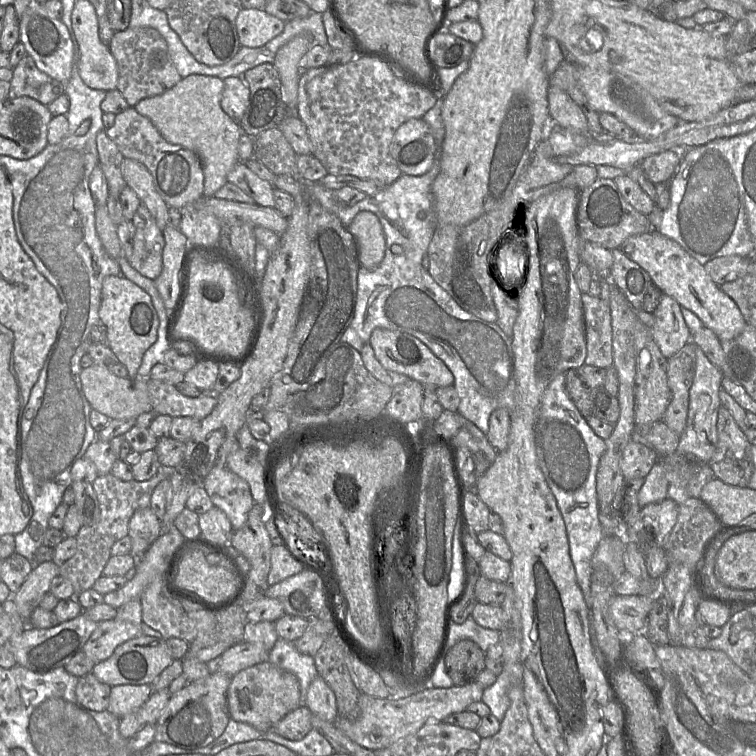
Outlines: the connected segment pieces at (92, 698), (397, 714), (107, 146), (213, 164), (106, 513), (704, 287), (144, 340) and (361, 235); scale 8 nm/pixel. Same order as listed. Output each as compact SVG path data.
M91 672L80 677L75 688L75 695L80 704L92 711L108 709L111 687L99 681Z
M476 681L450 688L426 687L402 699L374 697L360 692L358 698L360 716L356 720L348 720L337 715L333 724L359 745L378 750L415 733L426 722L443 721L449 714L464 711L470 704L481 701L483 692L484 688Z
M105 130L98 132L96 146L98 152L98 166L103 172L109 195L119 197L122 189L126 186L120 167L122 160L126 157L120 153Z
M189 75L161 95L139 101L134 108L147 117L171 144L181 145L200 159L204 174L203 195L213 196L227 181L227 175L238 163L238 142L244 134L239 124L221 107L224 81L205 75Z
M161 467L155 476L147 481L123 481L108 473L98 475L92 482L100 508L99 518L89 525L81 526L76 536L75 554L59 566L59 575L72 583L75 598L83 591L91 589L95 581L102 575L102 570L111 557L113 544L128 535L129 521L135 511L150 507L154 488L158 483L170 477L171 470Z
M656 230L628 237L618 248L650 276L652 283L680 306L692 311L703 326L714 332L720 341L737 337L747 323L736 303L713 282L704 265L690 256L677 242Z
M122 275L106 276L102 283L99 318L100 327L106 330L107 345L127 368L128 377L137 377L143 355L156 341L159 327L159 317L150 295Z
M361 211L348 227L353 235L360 267L377 268L385 256L386 240L378 217L369 211Z

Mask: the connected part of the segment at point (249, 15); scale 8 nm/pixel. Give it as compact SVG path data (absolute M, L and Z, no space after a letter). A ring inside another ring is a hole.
M243 8L236 18L241 46L258 48L280 35L285 22L264 10Z

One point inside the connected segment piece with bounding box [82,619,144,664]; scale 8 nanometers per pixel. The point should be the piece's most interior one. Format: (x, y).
(108, 635)

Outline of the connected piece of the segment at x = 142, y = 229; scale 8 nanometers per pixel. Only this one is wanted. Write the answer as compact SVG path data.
M141 203L132 218L135 234L129 264L147 279L155 280L162 270L164 237L148 209Z

